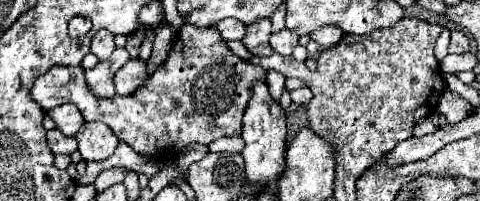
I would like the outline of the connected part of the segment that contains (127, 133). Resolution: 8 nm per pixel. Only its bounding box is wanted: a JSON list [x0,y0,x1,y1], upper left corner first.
[32,24,266,158]

